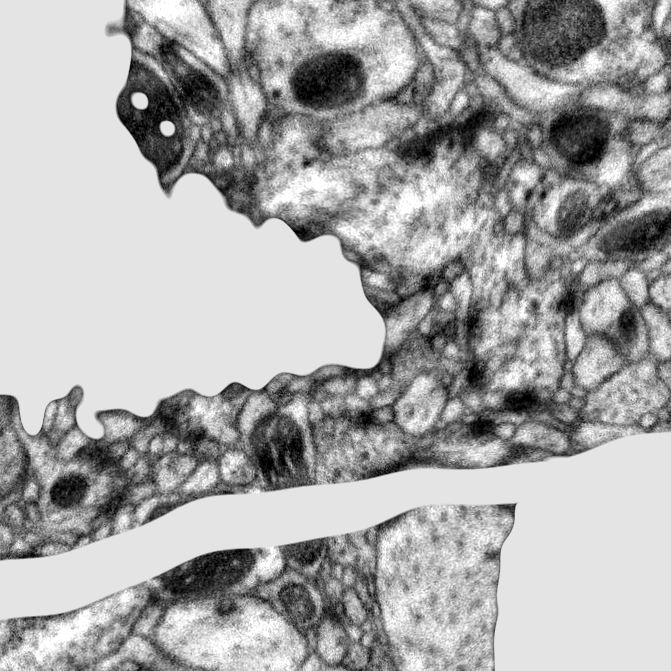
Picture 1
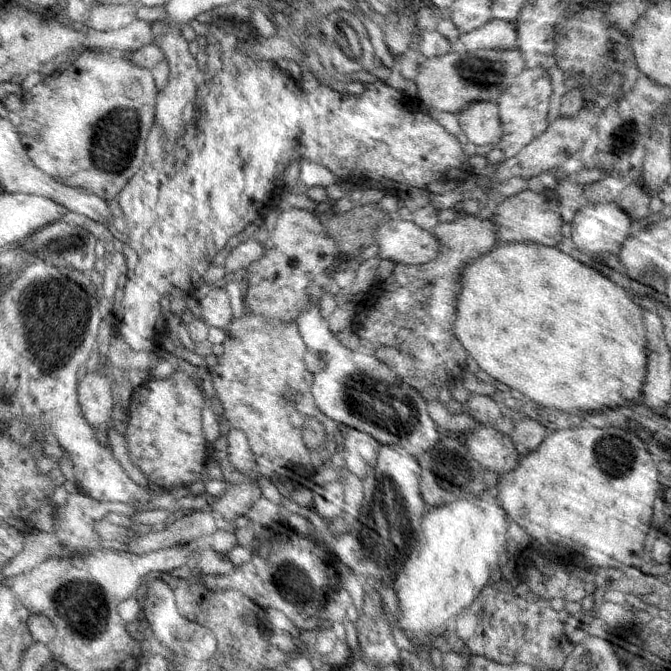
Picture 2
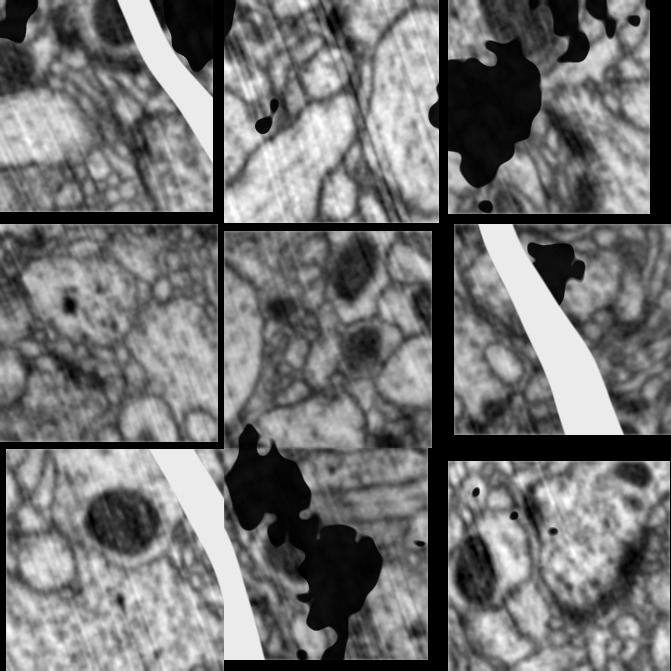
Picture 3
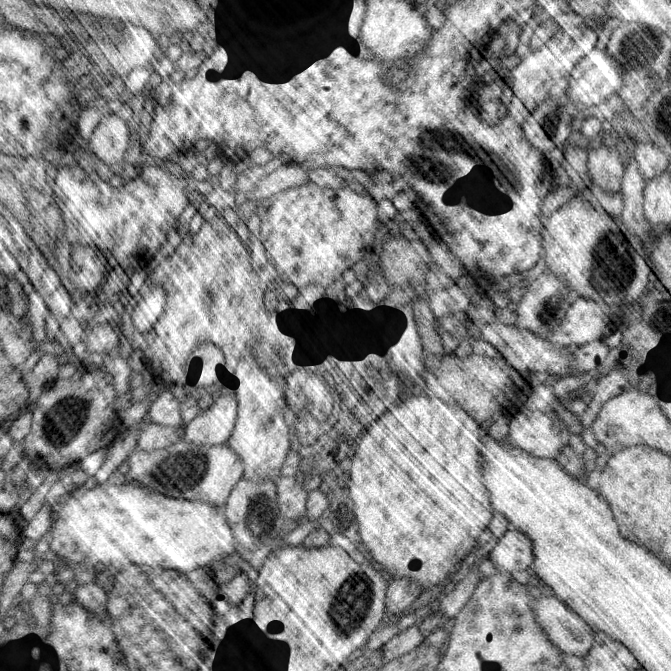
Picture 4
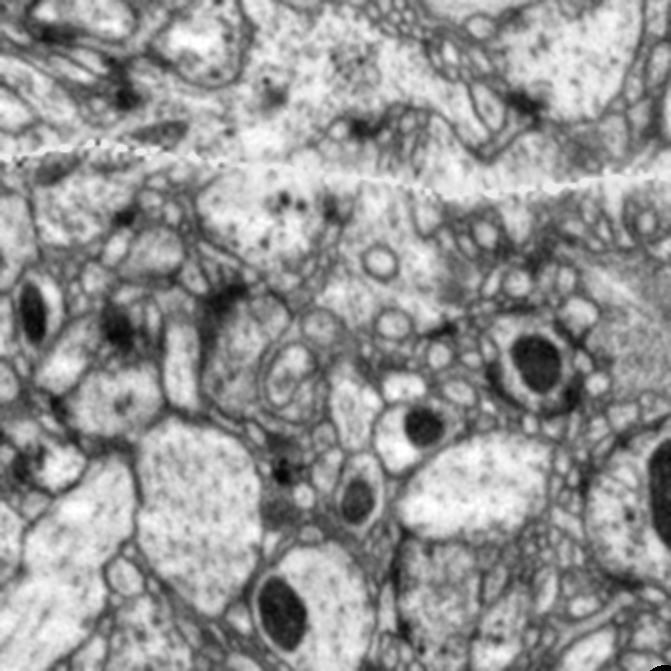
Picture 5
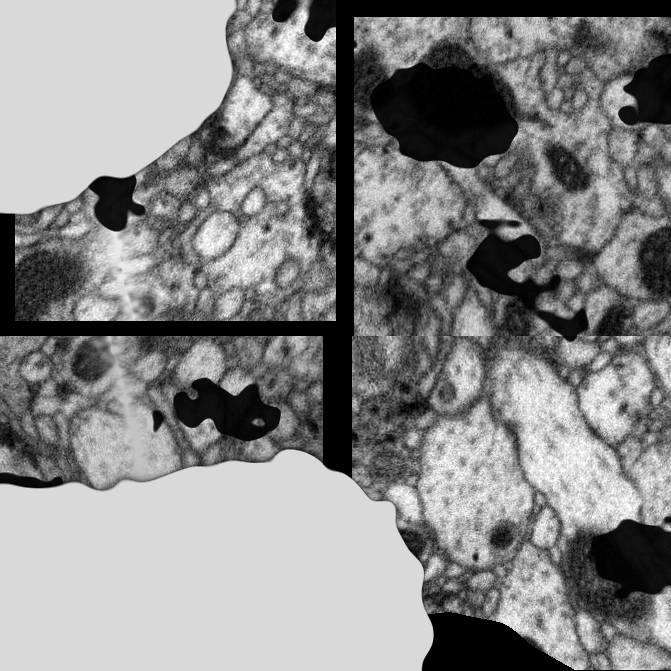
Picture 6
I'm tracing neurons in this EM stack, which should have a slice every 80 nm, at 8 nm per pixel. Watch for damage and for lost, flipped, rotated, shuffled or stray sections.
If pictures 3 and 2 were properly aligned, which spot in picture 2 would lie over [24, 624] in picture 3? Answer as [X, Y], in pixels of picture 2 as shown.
[234, 90]

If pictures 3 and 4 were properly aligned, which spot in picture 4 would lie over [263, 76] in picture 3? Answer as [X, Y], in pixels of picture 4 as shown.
[594, 431]

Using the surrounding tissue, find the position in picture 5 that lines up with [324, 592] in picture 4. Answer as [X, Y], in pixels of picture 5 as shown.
[306, 592]

